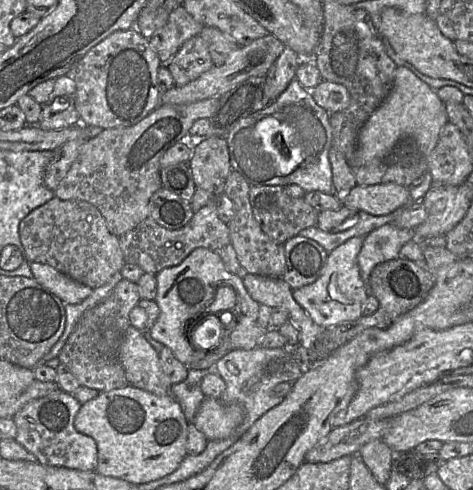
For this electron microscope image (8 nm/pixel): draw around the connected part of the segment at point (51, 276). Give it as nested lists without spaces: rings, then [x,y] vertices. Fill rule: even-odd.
[[[31,262],[29,266],[33,278],[57,296],[63,304],[79,304],[93,291],[91,287],[77,282],[47,264]]]

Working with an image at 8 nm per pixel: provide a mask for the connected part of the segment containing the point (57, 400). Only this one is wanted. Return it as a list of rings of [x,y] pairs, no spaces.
[[[61,389],[28,402],[13,417],[16,425],[15,440],[43,465],[96,471],[97,444],[93,438],[78,432],[74,427],[80,406],[74,394]]]

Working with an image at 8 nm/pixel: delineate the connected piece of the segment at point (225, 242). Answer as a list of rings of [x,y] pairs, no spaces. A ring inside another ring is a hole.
[[[212,202],[197,211],[184,227],[170,230],[155,222],[149,216],[134,229],[119,237],[119,243],[126,264],[139,266],[145,273],[157,275],[165,268],[177,266],[197,248],[206,248],[217,253],[231,273],[243,279],[248,273],[240,264],[233,248],[229,226],[218,216]]]

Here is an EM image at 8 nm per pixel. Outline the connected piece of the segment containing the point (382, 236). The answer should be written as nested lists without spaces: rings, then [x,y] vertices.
[[[387,223],[364,237],[362,248],[357,256],[357,263],[368,296],[373,296],[369,284],[372,270],[380,263],[399,258],[402,246],[414,236],[414,230],[399,228],[392,223]]]

